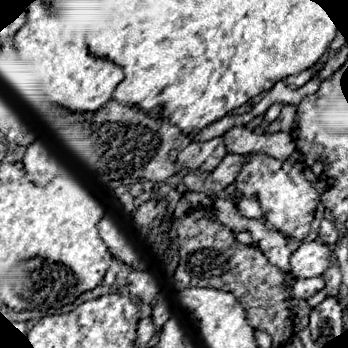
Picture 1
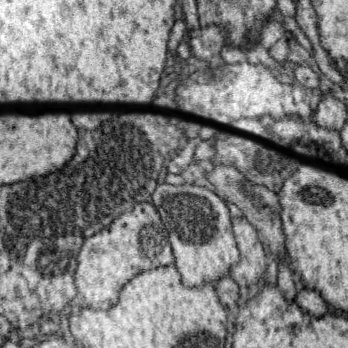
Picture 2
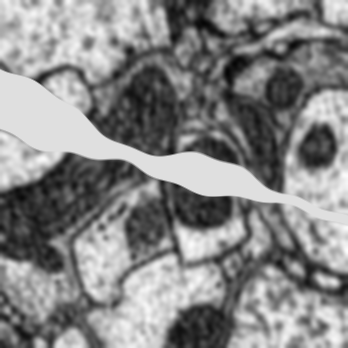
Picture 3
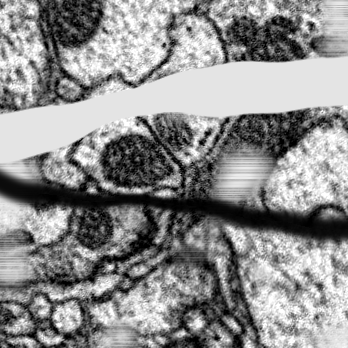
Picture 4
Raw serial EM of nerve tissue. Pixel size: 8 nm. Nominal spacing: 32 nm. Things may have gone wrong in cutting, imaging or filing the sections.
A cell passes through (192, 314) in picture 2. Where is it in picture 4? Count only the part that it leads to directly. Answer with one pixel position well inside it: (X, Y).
(103, 25)

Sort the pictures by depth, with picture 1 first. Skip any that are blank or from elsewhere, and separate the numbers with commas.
1, 3, 4, 2

